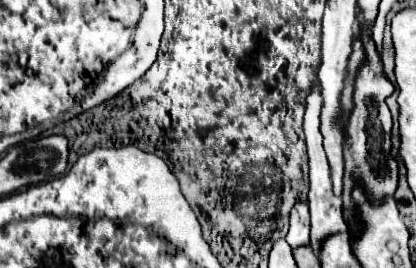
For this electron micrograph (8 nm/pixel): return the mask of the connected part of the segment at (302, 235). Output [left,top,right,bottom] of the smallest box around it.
[286,204,310,248]

